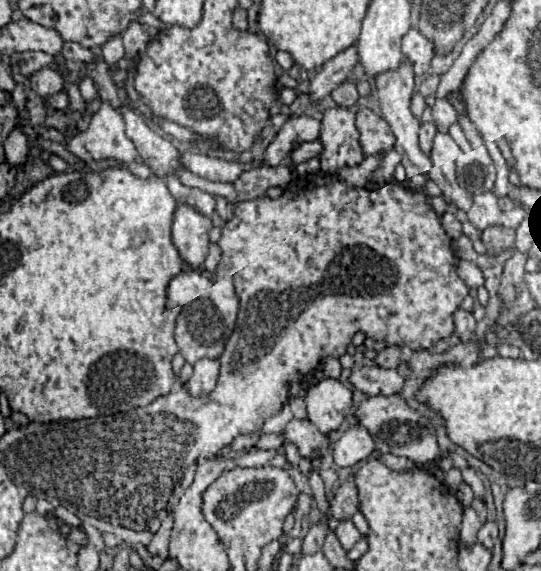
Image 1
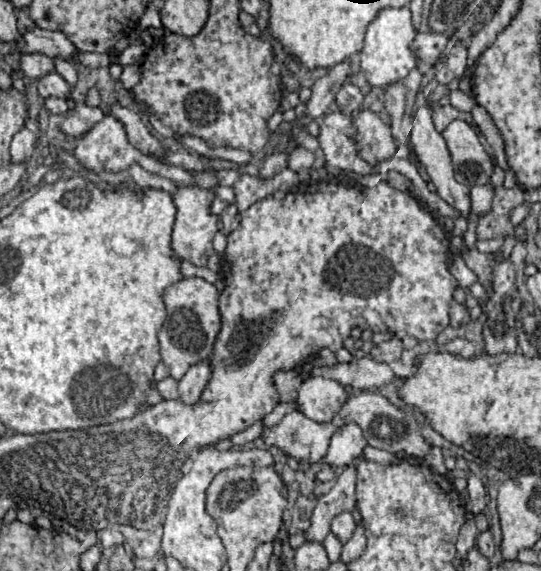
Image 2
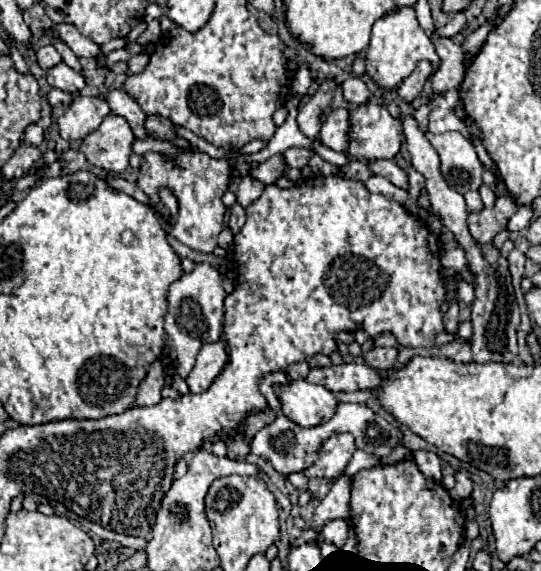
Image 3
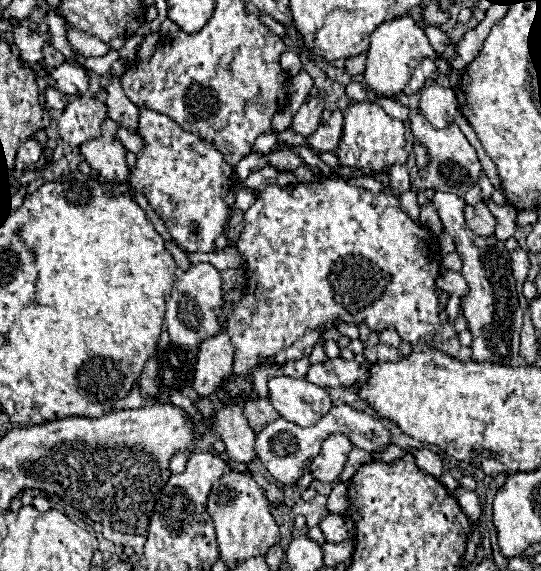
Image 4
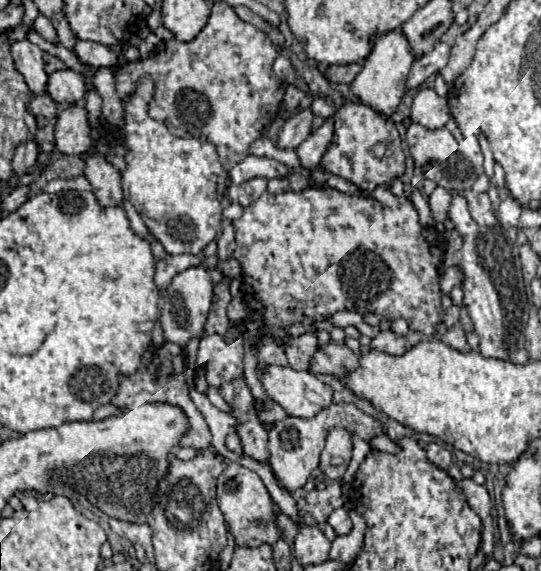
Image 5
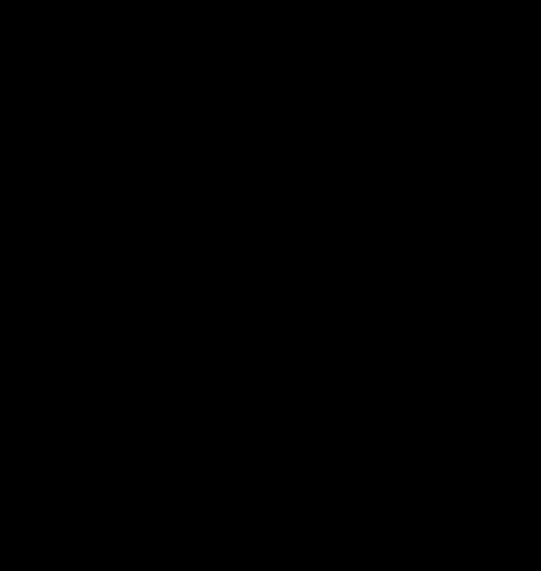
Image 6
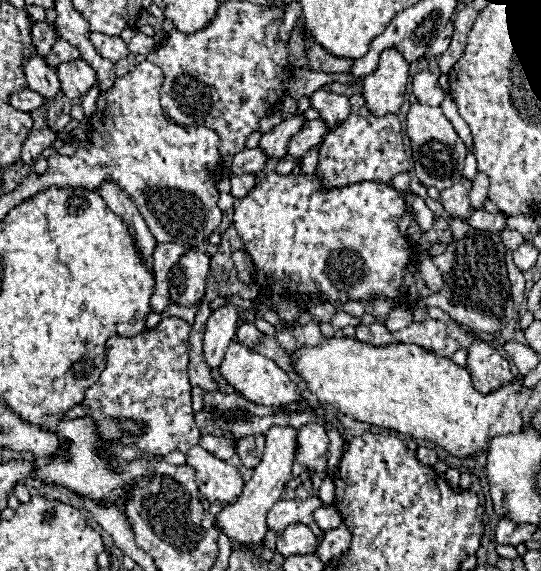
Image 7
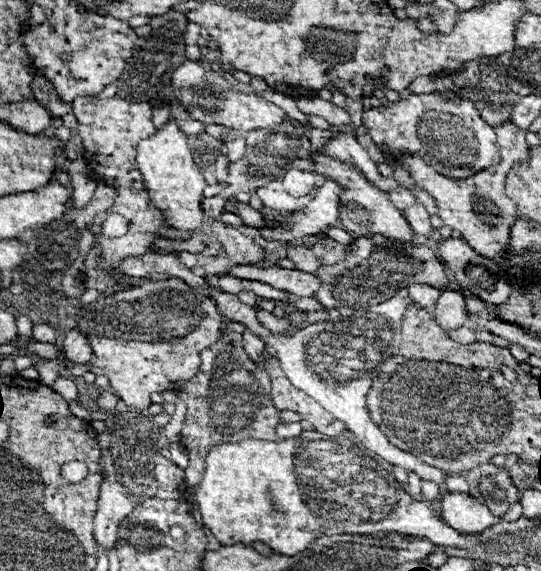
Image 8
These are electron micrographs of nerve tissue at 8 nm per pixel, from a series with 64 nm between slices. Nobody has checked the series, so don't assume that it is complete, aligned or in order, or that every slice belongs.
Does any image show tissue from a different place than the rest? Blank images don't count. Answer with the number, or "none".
8

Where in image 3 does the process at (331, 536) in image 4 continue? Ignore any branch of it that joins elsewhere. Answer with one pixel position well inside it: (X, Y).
(336, 532)

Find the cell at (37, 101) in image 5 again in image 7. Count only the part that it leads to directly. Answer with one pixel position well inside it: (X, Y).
(28, 100)

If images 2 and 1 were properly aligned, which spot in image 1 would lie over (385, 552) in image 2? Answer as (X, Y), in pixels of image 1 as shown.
(389, 555)

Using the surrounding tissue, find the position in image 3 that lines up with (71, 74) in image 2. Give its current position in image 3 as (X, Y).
(77, 66)

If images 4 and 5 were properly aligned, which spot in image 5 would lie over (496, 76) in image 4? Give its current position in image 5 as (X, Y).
(490, 82)

